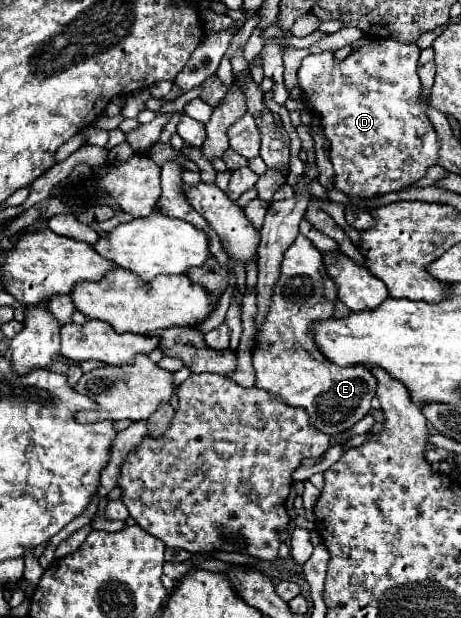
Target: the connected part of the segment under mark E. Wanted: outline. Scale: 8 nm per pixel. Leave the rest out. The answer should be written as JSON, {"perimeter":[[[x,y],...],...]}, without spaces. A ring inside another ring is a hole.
{"perimeter":[[[299,233],[293,245],[285,251],[279,283],[275,283],[275,293],[271,297],[271,313],[267,313],[263,329],[259,329],[253,367],[257,373],[255,387],[271,393],[285,405],[303,407],[315,429],[335,435],[351,429],[371,411],[377,379],[363,365],[339,367],[315,349],[309,327],[317,319],[333,317],[333,303],[337,299],[333,281],[327,279],[325,285],[325,277],[321,251]]]}

